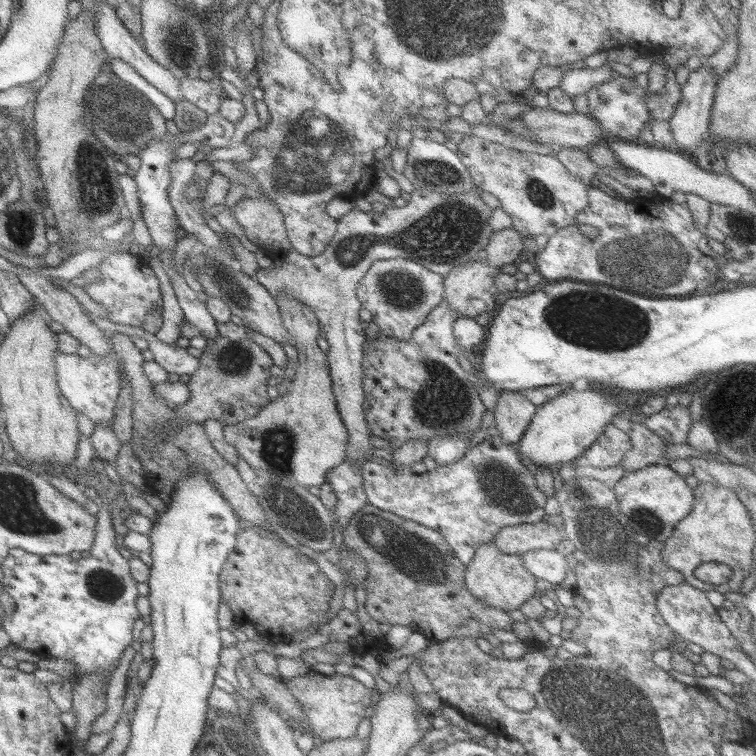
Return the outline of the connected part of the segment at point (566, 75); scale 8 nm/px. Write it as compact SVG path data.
M608 64L597 68L568 69L563 73L558 87L569 96L575 96L585 94L590 88L603 84L618 75Z

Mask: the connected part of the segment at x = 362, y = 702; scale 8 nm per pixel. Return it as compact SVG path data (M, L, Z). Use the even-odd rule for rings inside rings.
M310 671L295 675L283 683L287 692L301 704L302 714L305 716L303 723L284 720L287 726L298 734L310 734L313 740L319 742L354 737L358 724L364 718L365 707L373 705L376 698L374 690L365 688L351 676L341 674L327 676Z

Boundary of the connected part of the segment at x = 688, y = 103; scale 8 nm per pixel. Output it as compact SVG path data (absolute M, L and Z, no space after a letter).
M702 64L697 70L688 73L686 82L683 86L680 86L680 99L675 105L669 120L667 120L670 133L672 134L672 141L678 148L681 148L679 152L690 152L698 145L699 141L706 138L715 85L716 76L709 67Z

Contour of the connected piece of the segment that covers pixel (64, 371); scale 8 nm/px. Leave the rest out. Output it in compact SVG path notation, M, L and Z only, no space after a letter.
M60 354L55 356L55 378L59 394L76 412L84 414L93 424L112 424L113 415L120 391L120 376L117 361L112 356L99 358L87 356L82 358L75 354Z

